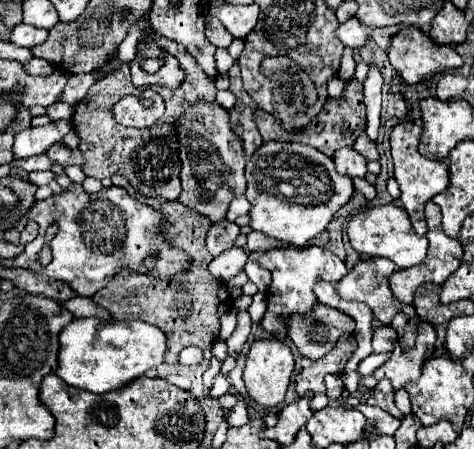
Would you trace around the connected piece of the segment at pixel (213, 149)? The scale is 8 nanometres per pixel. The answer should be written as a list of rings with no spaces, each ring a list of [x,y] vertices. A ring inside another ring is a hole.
[[[217,103],[213,107],[193,107],[179,123],[179,151],[181,151],[181,183],[183,193],[179,201],[195,213],[207,217],[211,223],[223,219],[233,197],[245,193],[245,153],[237,135],[229,127],[229,115]]]

